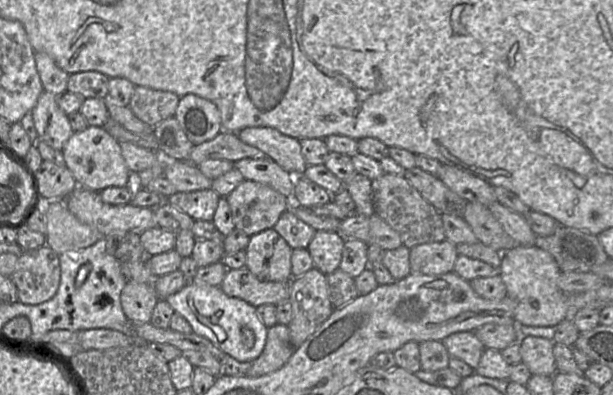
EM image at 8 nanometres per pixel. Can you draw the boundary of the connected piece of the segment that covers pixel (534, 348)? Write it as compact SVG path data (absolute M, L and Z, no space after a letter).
M521 336L519 344L522 362L532 375L553 376L556 373L553 340L544 337Z

